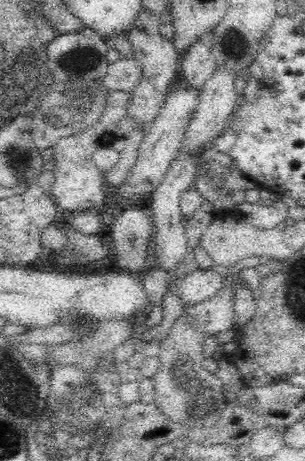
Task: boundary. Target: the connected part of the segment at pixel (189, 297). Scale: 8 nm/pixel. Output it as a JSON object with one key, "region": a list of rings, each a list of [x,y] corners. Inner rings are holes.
{"region":[[[198,269],[176,283],[177,297],[189,307],[212,298],[224,286],[224,282],[225,278],[211,269]]]}

